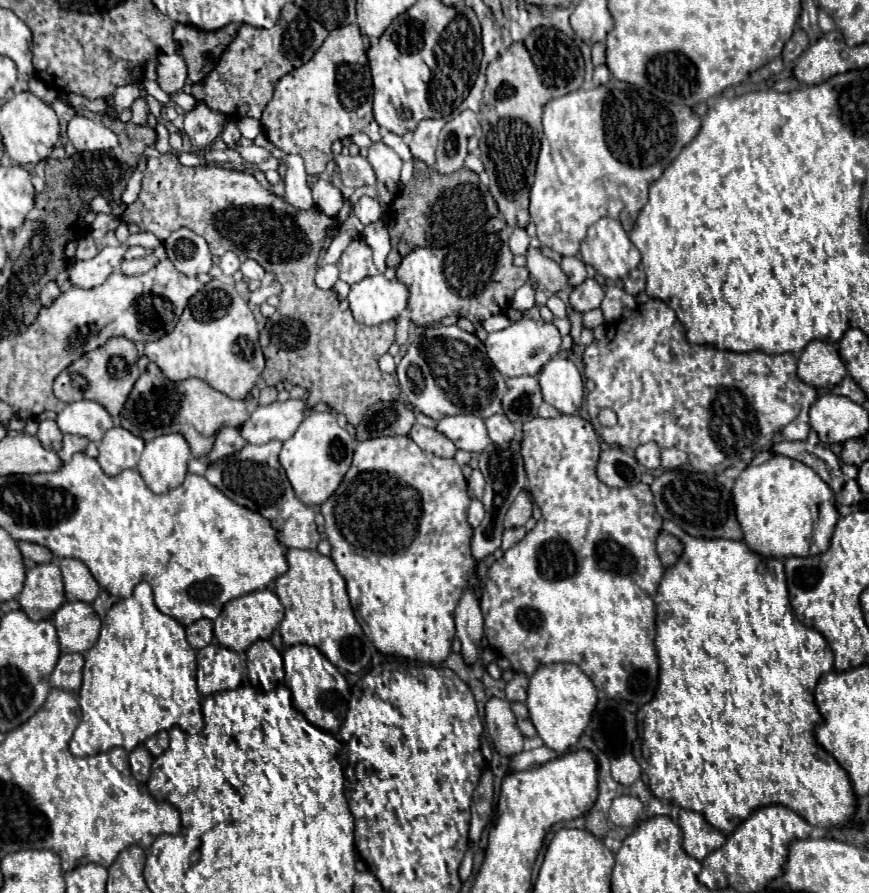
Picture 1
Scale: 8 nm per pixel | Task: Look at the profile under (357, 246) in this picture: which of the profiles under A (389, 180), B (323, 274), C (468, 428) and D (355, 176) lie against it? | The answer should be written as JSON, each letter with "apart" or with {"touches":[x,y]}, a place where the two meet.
{"A":"apart","B":{"touches":[337,269]},"C":"apart","D":"apart"}

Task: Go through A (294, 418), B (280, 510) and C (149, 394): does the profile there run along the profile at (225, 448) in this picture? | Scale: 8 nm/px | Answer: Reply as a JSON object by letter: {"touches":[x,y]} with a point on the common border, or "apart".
{"A":{"touches":[242,435]},"B":{"touches":[228,455]},"C":{"touches":[215,436]}}

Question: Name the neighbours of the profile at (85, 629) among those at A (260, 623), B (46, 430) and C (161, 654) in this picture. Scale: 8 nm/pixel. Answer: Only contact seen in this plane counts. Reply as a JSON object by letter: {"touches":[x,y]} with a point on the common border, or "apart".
{"A":"apart","B":"apart","C":{"touches":[97,637]}}

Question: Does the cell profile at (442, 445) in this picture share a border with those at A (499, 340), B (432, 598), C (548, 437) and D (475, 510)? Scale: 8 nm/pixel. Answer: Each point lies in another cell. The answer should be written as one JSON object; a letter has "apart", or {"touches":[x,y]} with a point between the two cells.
{"A":"apart","B":{"touches":[427,451]},"C":"apart","D":"apart"}

